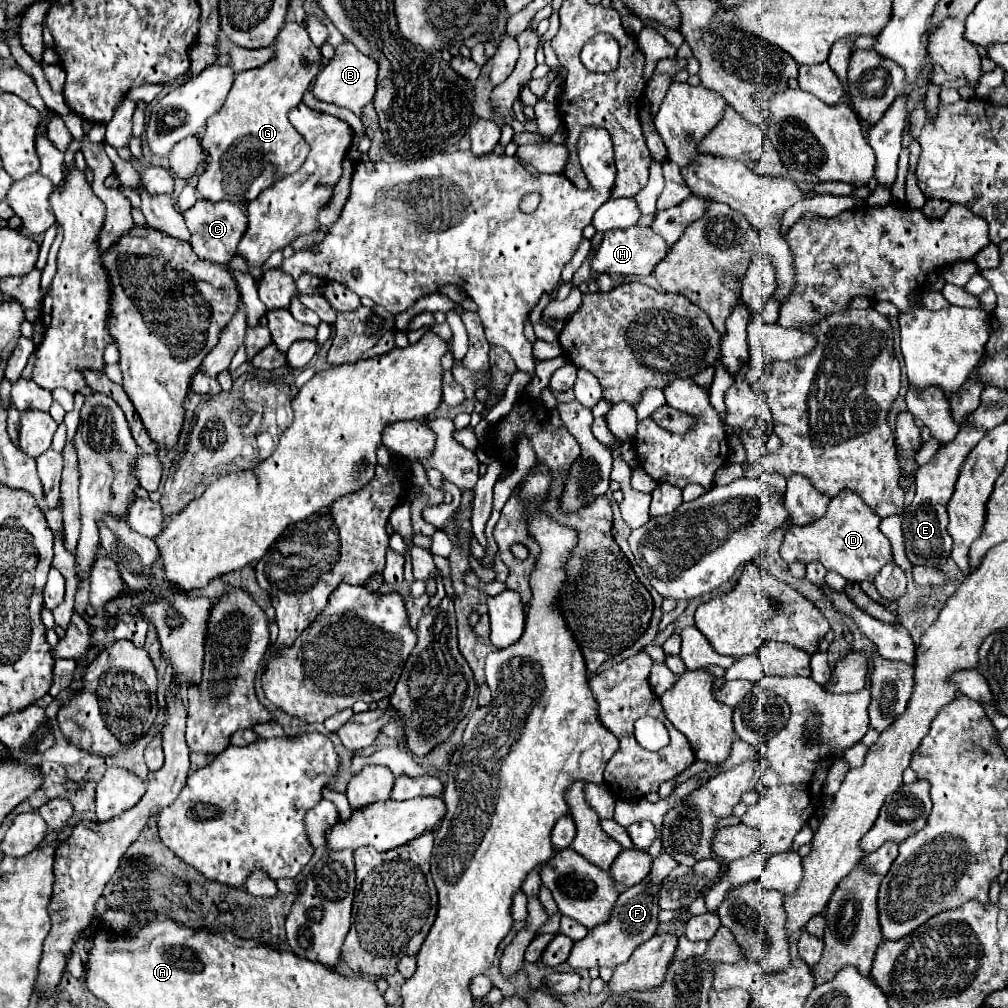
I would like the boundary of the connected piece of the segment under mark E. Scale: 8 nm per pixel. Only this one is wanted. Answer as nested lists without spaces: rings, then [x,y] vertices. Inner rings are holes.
[[[962,427],[954,441],[940,447],[938,453],[916,471],[916,497],[910,503],[908,511],[902,515],[902,531],[904,531],[904,551],[912,565],[924,565],[924,567],[940,567],[948,557],[952,549],[952,537],[946,531],[948,525],[948,513],[946,505],[954,493],[954,483],[960,473],[960,465],[968,457],[970,449],[976,447],[976,443],[986,435],[984,429],[970,429]]]

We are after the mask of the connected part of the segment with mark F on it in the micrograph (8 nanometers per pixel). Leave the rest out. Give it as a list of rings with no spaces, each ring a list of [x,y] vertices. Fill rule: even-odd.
[[[662,853],[658,859],[654,859],[652,871],[646,877],[644,883],[638,883],[630,889],[626,889],[624,893],[620,893],[610,919],[604,925],[598,925],[596,929],[590,929],[588,935],[580,941],[574,943],[570,957],[568,957],[568,965],[572,969],[592,969],[592,967],[616,967],[622,965],[624,961],[630,959],[630,955],[634,953],[634,949],[638,945],[642,945],[644,941],[648,941],[656,929],[658,929],[658,883],[666,877],[666,873],[670,873],[676,867],[676,861],[672,859],[672,855]]]

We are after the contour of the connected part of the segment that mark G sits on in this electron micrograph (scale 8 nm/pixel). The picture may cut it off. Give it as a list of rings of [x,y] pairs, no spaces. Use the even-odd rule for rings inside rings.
[[[288,21],[280,31],[274,51],[274,59],[260,69],[236,75],[222,109],[208,119],[206,133],[200,141],[208,153],[208,163],[196,181],[200,199],[248,205],[266,187],[280,177],[296,173],[304,163],[308,145],[288,121],[288,111],[302,103],[304,91],[320,71],[322,55],[310,41],[306,27],[294,21]],[[306,61],[312,65],[306,65]]]

